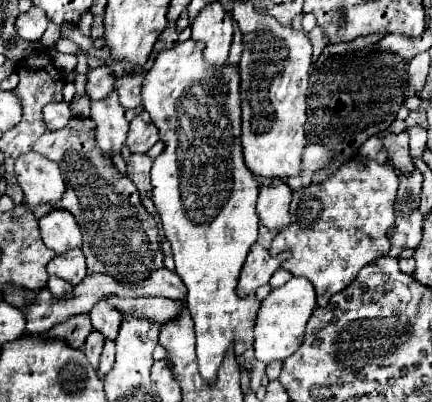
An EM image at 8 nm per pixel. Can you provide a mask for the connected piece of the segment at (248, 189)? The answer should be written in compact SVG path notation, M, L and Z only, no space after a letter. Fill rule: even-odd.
M187 40L183 44L175 44L169 50L161 50L153 68L145 72L143 78L143 108L149 112L153 124L159 128L159 138L165 144L165 150L155 158L153 168L151 168L151 186L153 186L153 202L157 206L157 212L161 216L161 224L165 230L165 236L173 248L173 258L175 258L175 272L177 276L183 280L183 284L187 286L187 310L191 312L191 318L195 322L195 334L197 334L197 362L199 362L199 374L209 382L215 384L217 382L217 370L225 358L225 352L235 346L237 342L243 342L245 348L249 348L253 344L253 334L255 334L255 324L257 324L257 314L261 308L261 300L257 300L257 296L247 296L247 298L239 298L235 288L237 288L237 280L239 280L239 272L241 272L241 264L245 262L245 256L249 252L249 248L255 244L257 240L257 226L259 226L259 218L255 212L255 204L257 204L257 194L259 194L259 184L255 180L255 176L245 168L243 156L241 156L241 104L239 104L239 72L235 66L231 66L229 62L225 64L225 68L213 70L209 68L209 64L203 62L203 44L197 44L193 40ZM181 116L185 116L185 136L179 136L181 132Z

